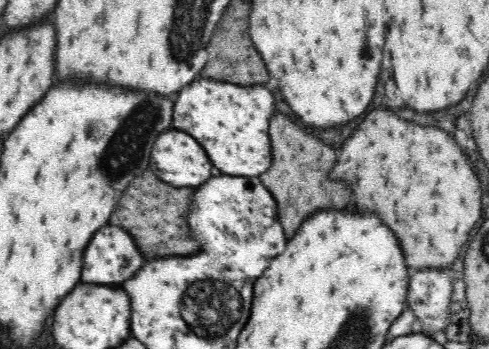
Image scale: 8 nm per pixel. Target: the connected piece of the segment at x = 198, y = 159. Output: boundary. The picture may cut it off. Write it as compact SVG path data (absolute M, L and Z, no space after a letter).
M170 130L156 138L152 156L150 156L150 168L158 174L160 180L164 180L176 188L200 186L200 184L208 182L208 178L212 176L212 162L208 160L202 146L190 134L180 132L180 130Z

